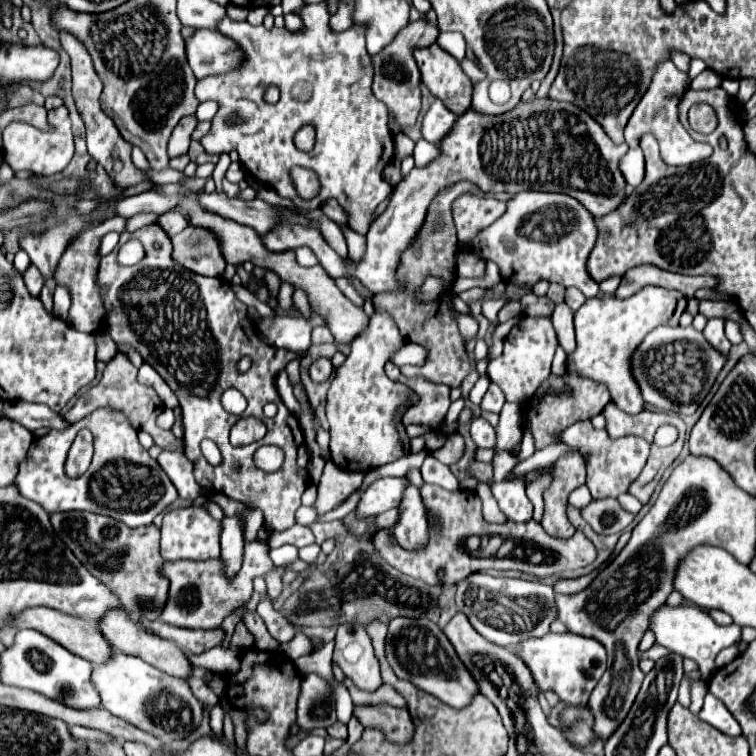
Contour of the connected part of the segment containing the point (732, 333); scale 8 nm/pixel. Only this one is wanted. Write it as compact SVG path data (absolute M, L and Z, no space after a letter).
M726 321L726 337L728 337L728 341L730 341L732 345L742 343L742 335L740 335L740 327L738 327L738 323L734 323L734 321Z

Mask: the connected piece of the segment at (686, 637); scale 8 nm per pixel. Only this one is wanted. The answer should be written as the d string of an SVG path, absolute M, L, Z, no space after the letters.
M662 605L654 615L652 615L652 621L650 621L650 627L652 631L656 633L656 643L682 655L682 657L688 657L688 659L694 659L700 667L700 673L702 673L702 679L708 681L712 677L712 673L716 673L716 655L734 645L738 639L740 639L740 627L736 623L732 625L718 625L710 615L708 611L696 607L696 605L680 605L680 607L670 607L670 605Z

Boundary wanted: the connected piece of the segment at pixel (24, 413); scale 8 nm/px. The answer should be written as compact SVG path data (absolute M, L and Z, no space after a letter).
M6 401L4 403L4 415L8 419L18 421L30 431L36 431L40 427L50 429L68 429L68 421L64 421L62 415L48 409L48 405L34 405L24 401Z

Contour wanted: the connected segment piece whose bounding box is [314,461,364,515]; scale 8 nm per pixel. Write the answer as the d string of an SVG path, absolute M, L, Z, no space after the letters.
M328 461L322 479L318 483L318 499L314 503L318 515L334 509L340 501L344 501L350 493L354 493L362 485L362 477L364 473L344 471Z

